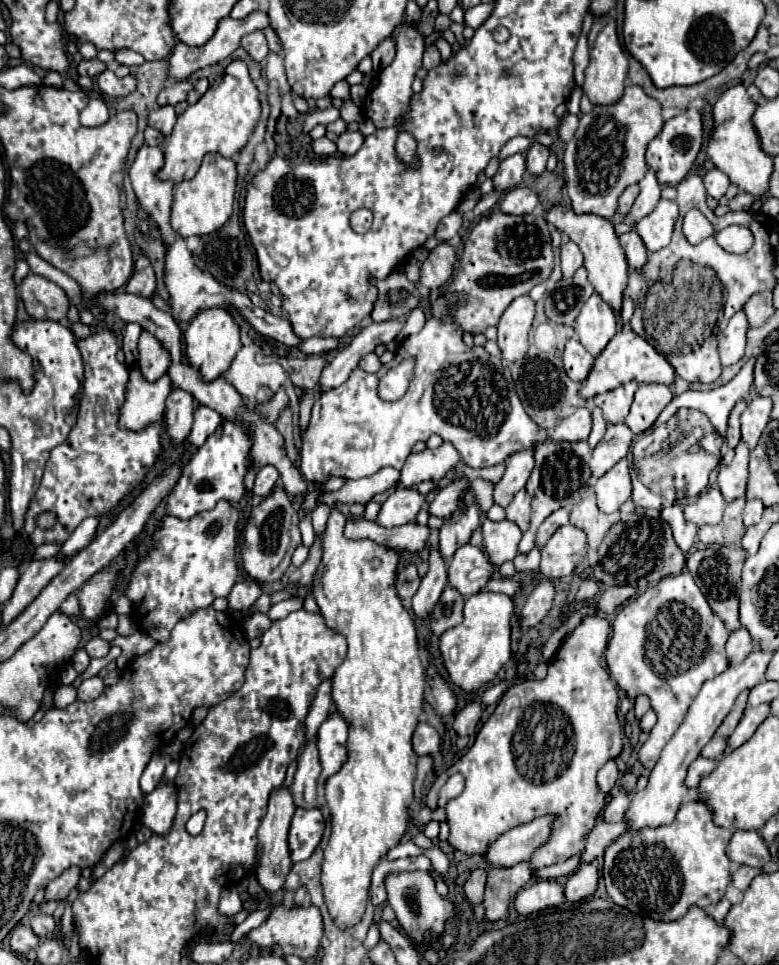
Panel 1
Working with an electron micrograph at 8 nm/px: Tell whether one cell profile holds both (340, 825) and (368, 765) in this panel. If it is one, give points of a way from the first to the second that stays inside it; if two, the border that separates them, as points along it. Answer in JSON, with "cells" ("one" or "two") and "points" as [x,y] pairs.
{"cells":"one","points":[[364,817]]}

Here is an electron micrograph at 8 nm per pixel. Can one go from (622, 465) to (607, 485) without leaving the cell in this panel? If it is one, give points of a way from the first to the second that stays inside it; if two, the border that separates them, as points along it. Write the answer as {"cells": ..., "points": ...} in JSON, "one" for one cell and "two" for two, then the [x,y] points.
{"cells":"one","points":[[619,477]]}

